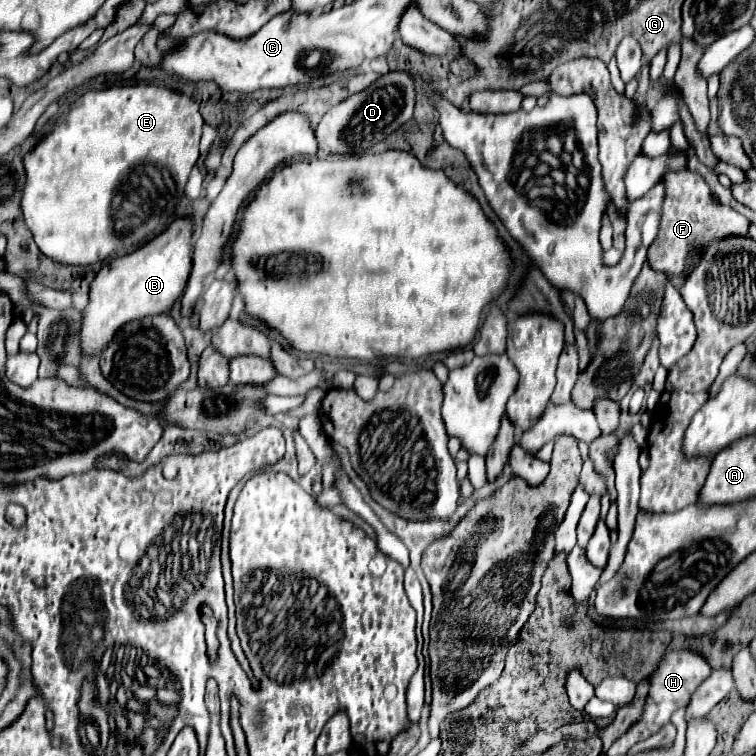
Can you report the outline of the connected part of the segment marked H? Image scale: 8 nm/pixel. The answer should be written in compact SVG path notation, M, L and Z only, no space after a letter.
M673 651L669 655L665 655L657 669L651 675L651 689L647 695L647 705L649 711L643 713L643 739L653 735L655 731L659 731L663 725L671 723L671 715L683 705L691 701L691 695L695 693L695 689L711 675L711 667L707 665L707 661L703 657L699 657L697 653L687 653L687 651Z

